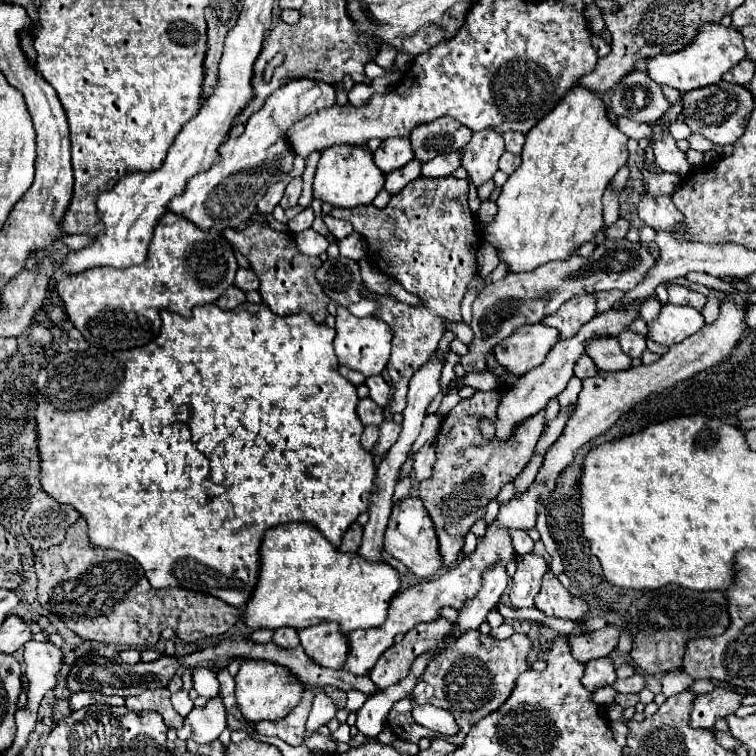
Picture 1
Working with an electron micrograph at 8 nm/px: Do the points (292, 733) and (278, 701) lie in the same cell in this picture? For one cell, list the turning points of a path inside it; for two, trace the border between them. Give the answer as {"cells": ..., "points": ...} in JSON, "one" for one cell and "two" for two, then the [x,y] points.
{"cells":"two","points":[[254,724],[264,720],[278,721],[283,719],[283,717],[289,715],[299,705],[305,692]]}

